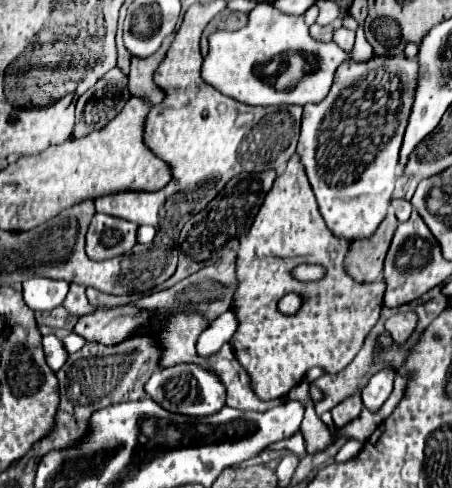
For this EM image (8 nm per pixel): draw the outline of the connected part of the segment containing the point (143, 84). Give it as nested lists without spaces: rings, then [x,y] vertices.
[[[175,33],[168,36],[162,43],[158,51],[152,56],[144,58],[144,60],[136,60],[132,58],[132,70],[130,70],[130,76],[128,76],[128,90],[130,90],[130,96],[138,96],[138,98],[144,98],[146,102],[150,104],[158,104],[162,100],[162,92],[158,90],[158,86],[154,86],[152,77],[156,68],[163,60],[165,53],[167,52],[170,44],[174,40]]]

